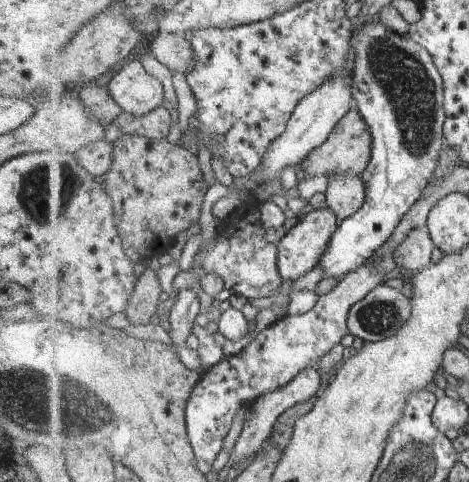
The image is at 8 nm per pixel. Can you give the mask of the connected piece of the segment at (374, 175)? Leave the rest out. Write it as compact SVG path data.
M376 21L365 26L356 26L352 32L350 46L355 46L355 65L353 66L352 94L360 114L369 124L373 134L373 154L361 178L366 188L363 208L339 223L325 254L318 266L323 270L323 279L345 279L356 272L385 245L391 238L399 221L405 214L414 212L425 186L431 182L441 152L446 147L444 123L447 119L444 110L444 79L437 69L433 56L408 35L395 32L391 26Z

